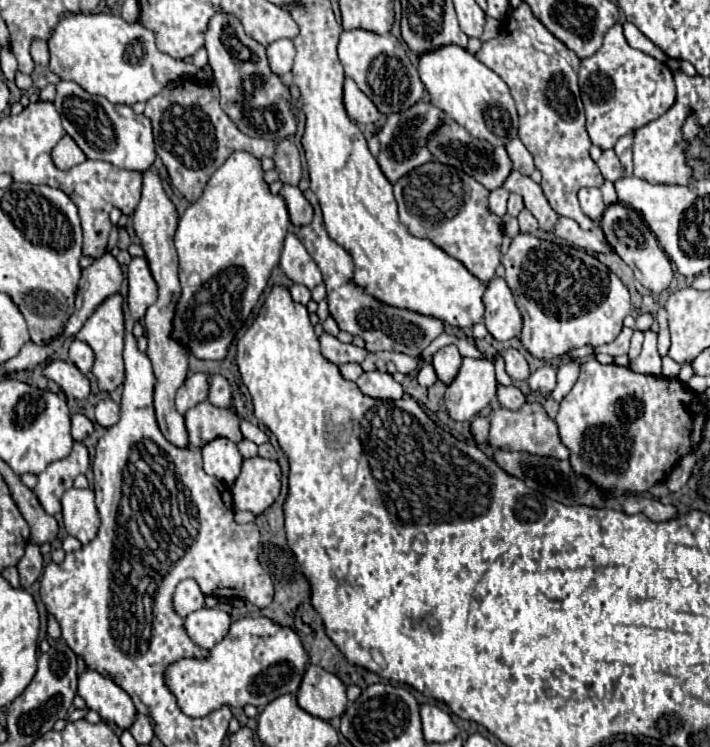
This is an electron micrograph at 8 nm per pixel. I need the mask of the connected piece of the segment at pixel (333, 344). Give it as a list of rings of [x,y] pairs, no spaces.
[[[324,333],[320,337],[320,347],[322,347],[322,355],[332,361],[334,365],[342,365],[342,363],[362,363],[366,357],[366,349],[360,349],[356,345],[346,345],[342,341],[338,341],[336,337]]]

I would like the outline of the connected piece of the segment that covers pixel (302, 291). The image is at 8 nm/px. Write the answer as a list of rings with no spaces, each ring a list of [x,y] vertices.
[[[292,285],[290,293],[292,293],[292,299],[302,305],[306,305],[310,301],[310,289],[306,285]]]

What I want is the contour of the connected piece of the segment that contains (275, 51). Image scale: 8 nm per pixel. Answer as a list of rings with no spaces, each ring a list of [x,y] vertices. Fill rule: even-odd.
[[[278,39],[268,45],[268,61],[274,73],[278,75],[284,75],[292,69],[294,55],[296,55],[296,49],[294,49],[292,39]]]

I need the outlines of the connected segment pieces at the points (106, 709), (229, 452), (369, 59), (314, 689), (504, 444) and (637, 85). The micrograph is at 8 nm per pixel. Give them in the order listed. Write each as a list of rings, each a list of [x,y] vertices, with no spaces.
[[[86,667],[78,675],[78,695],[86,701],[88,709],[98,711],[104,721],[116,723],[120,729],[128,729],[132,725],[136,707],[130,695],[110,677]]]
[[[218,437],[202,447],[202,455],[204,455],[204,471],[208,475],[216,477],[228,487],[236,481],[242,469],[242,455],[236,443]]]
[[[364,29],[344,31],[338,43],[338,57],[344,65],[346,75],[356,81],[360,91],[366,93],[366,97],[378,107],[382,115],[410,109],[412,105],[422,101],[422,95],[426,91],[424,83],[420,81],[418,71],[406,55],[404,47],[392,33],[376,35]]]
[[[310,665],[298,689],[298,705],[320,719],[340,717],[348,707],[346,685],[318,665]]]
[[[526,403],[518,413],[510,413],[510,409],[496,409],[490,415],[490,445],[500,447],[500,449],[510,449],[510,451],[528,451],[534,455],[550,455],[556,459],[568,459],[570,451],[568,447],[560,441],[558,435],[558,425],[546,415],[544,407],[540,403]]]
[[[620,23],[610,27],[604,37],[604,45],[580,63],[578,83],[586,109],[586,131],[592,145],[600,149],[612,149],[622,135],[634,133],[658,119],[676,101],[670,67],[638,49],[632,49],[622,35]]]

